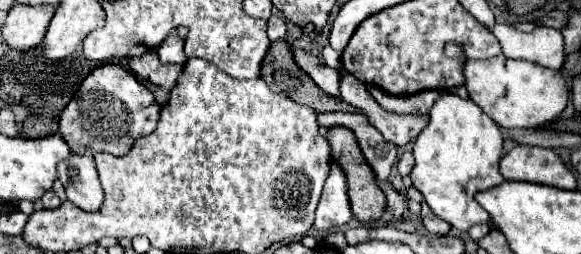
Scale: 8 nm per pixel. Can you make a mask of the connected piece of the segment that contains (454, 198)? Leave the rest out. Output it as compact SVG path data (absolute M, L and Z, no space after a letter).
M443 94L429 112L427 128L417 136L413 146L415 168L413 186L441 220L467 232L473 224L489 224L487 212L475 202L475 194L501 184L499 160L503 148L501 128L469 98Z

